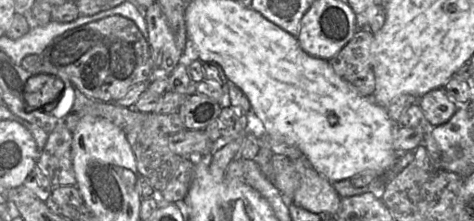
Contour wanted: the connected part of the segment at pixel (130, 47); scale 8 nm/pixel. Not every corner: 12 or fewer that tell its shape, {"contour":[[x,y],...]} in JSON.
{"contour":[[109,16],[55,38],[42,63],[116,103],[152,70],[135,23]]}

